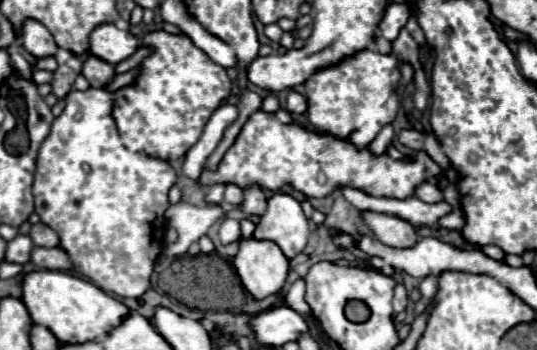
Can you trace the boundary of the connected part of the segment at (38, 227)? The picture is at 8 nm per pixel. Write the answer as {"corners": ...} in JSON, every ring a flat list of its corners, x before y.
{"corners":[[44,223,32,225,30,239,32,239,34,245,38,245,38,247,56,247,56,245,58,245,58,235,56,235,56,231,52,231,52,229,50,229,48,225,44,225]]}

